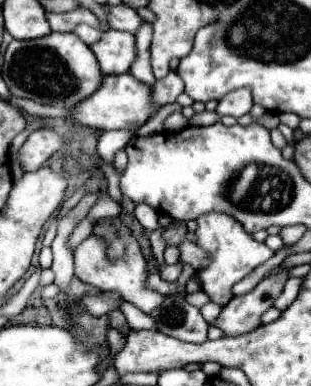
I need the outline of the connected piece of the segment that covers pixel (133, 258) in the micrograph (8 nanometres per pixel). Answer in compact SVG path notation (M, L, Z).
M119 217L115 219L115 223L117 223L117 227L119 227L119 231L121 231L121 237L123 237L125 243L127 243L125 257L121 257L121 259L117 259L117 261L111 263L111 261L105 257L105 243L103 243L101 239L97 239L97 237L89 237L89 239L85 239L85 241L75 249L75 253L73 253L73 257L75 257L75 275L77 275L83 283L93 285L93 287L97 287L97 289L101 289L101 291L117 291L125 301L133 303L133 305L139 307L143 313L151 315L157 307L163 305L165 297L145 285L145 283L147 283L147 261L145 261L143 255L141 255L139 243L137 243L135 237L131 235L131 231L119 221Z

